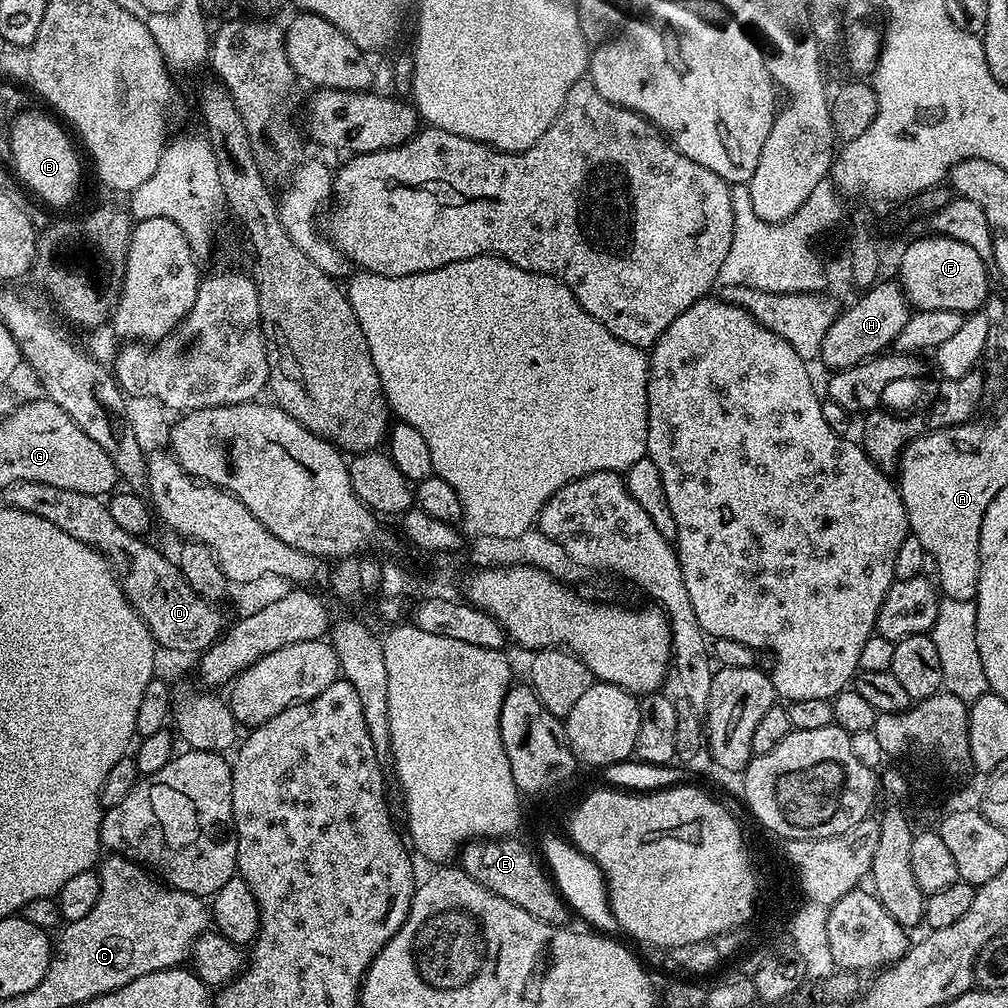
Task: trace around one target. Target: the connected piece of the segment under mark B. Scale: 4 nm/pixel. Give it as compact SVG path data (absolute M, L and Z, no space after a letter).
M19 111L10 123L9 142L12 147L10 164L14 169L15 179L20 184L24 183L38 199L45 200L50 207L64 208L67 204L74 203L76 195L80 192L80 160L76 157L77 145L59 119L53 118L47 111L44 111L45 113L28 111Z

